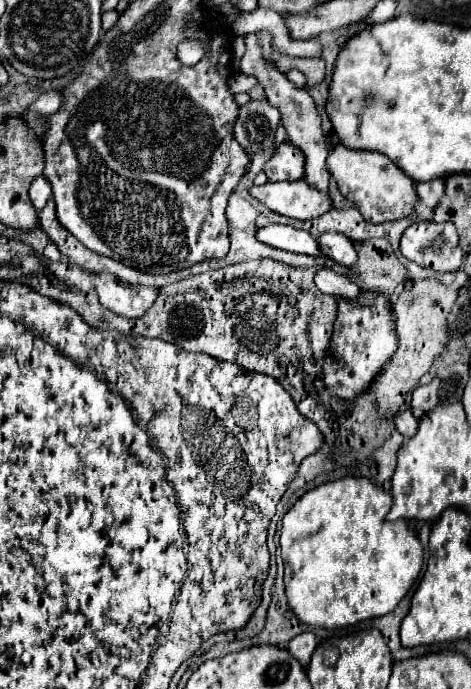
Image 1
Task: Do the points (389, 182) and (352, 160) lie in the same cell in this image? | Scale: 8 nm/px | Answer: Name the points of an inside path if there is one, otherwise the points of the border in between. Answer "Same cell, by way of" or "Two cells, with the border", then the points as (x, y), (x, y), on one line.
Same cell, by way of (371, 174)

